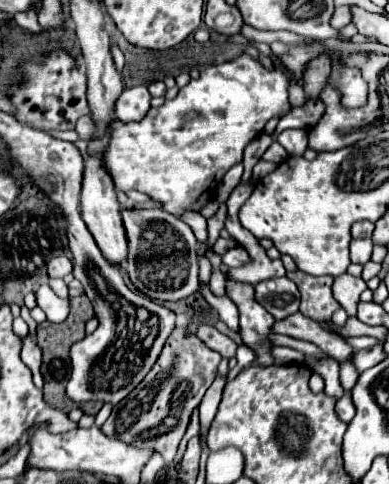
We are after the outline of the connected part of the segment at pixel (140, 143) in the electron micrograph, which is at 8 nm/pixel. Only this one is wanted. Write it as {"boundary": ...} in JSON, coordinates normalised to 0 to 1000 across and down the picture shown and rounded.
{"boundary":[[[817,85],[807,89],[771,89],[746,97],[720,122],[720,134],[704,143],[684,143],[674,130],[663,130],[653,118],[622,110],[602,118],[596,126],[545,134],[514,151],[509,163],[488,167],[478,180],[463,184],[463,192],[442,205],[427,209],[406,225],[386,225],[380,238],[360,254],[319,254],[303,267],[288,271],[283,300],[272,308],[272,349],[293,366],[298,390],[303,395],[334,395],[350,390],[360,399],[375,399],[391,415],[411,419],[411,428],[452,448],[468,448],[478,436],[519,436],[519,428],[550,407],[571,366],[581,353],[612,337],[622,337],[622,316],[632,300],[658,287],[679,258],[699,242],[730,242],[746,233],[751,217],[740,209],[740,180],[751,163],[781,180],[781,147],[797,126],[807,126],[823,114],[848,114],[853,122],[853,151],[838,167],[838,176],[859,180],[874,192],[874,213],[879,221],[936,221],[946,209],[946,171],[931,163],[925,143],[889,138],[879,130],[879,105],[869,101],[843,101],[823,93]]]}

